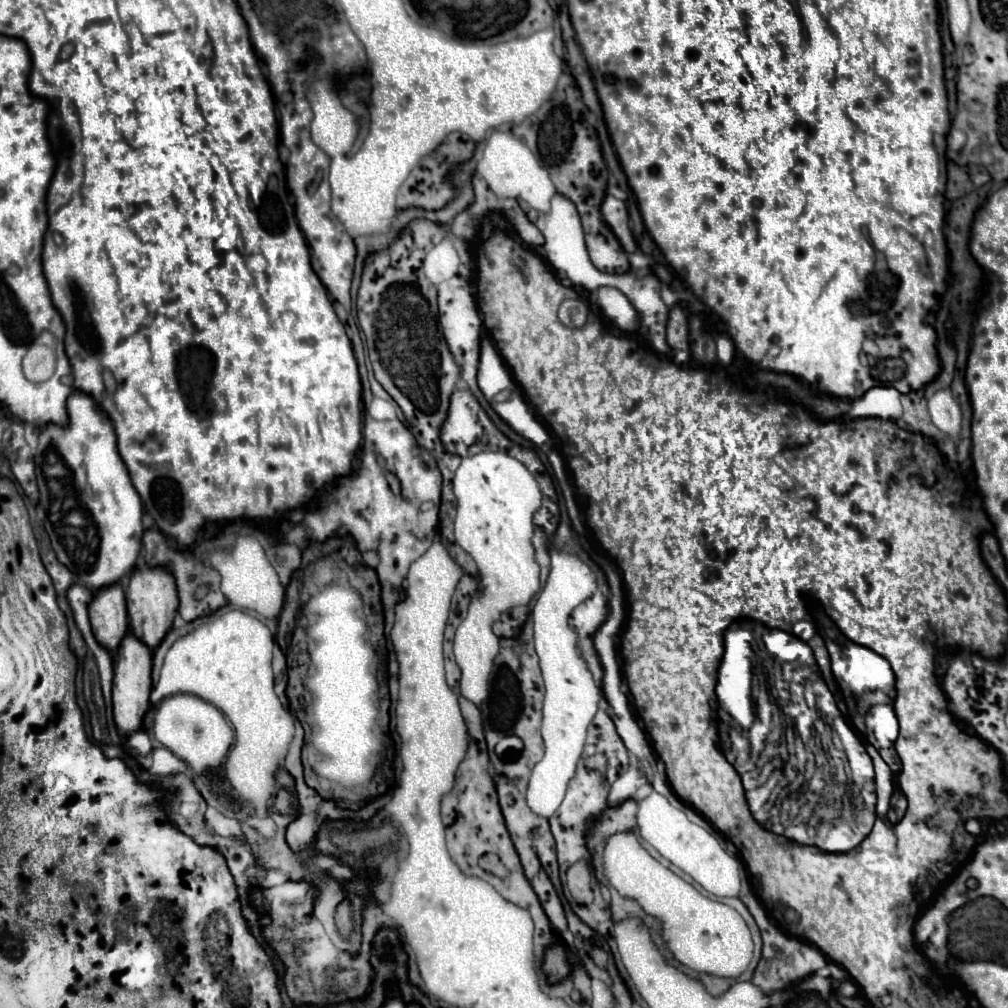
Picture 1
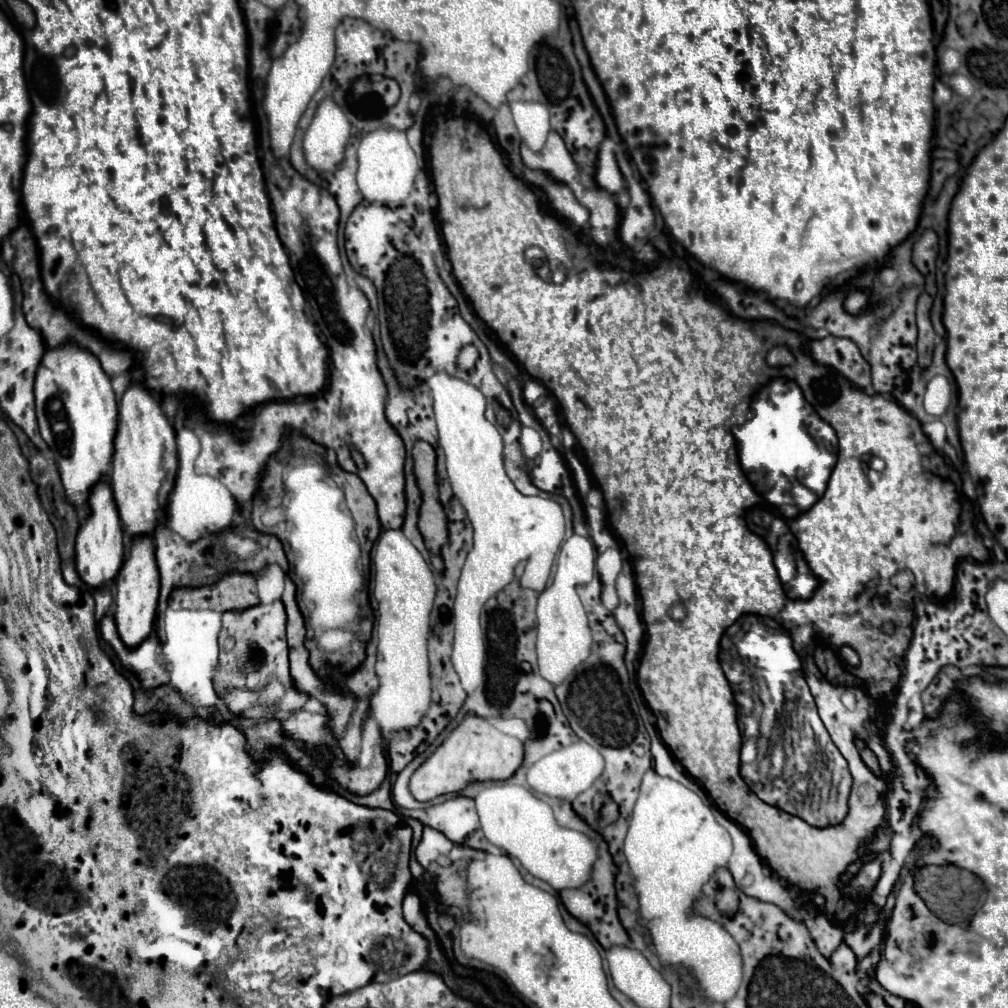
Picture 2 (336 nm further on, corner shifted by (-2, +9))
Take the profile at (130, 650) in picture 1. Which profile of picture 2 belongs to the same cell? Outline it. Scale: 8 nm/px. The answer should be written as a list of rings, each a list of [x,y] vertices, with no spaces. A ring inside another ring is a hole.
[[[150,534],[134,536],[130,542],[130,554],[124,560],[118,576],[116,576],[116,612],[114,620],[118,626],[118,634],[126,646],[138,646],[144,642],[152,628],[158,608],[158,592],[160,592],[160,576],[156,566],[156,546]]]

